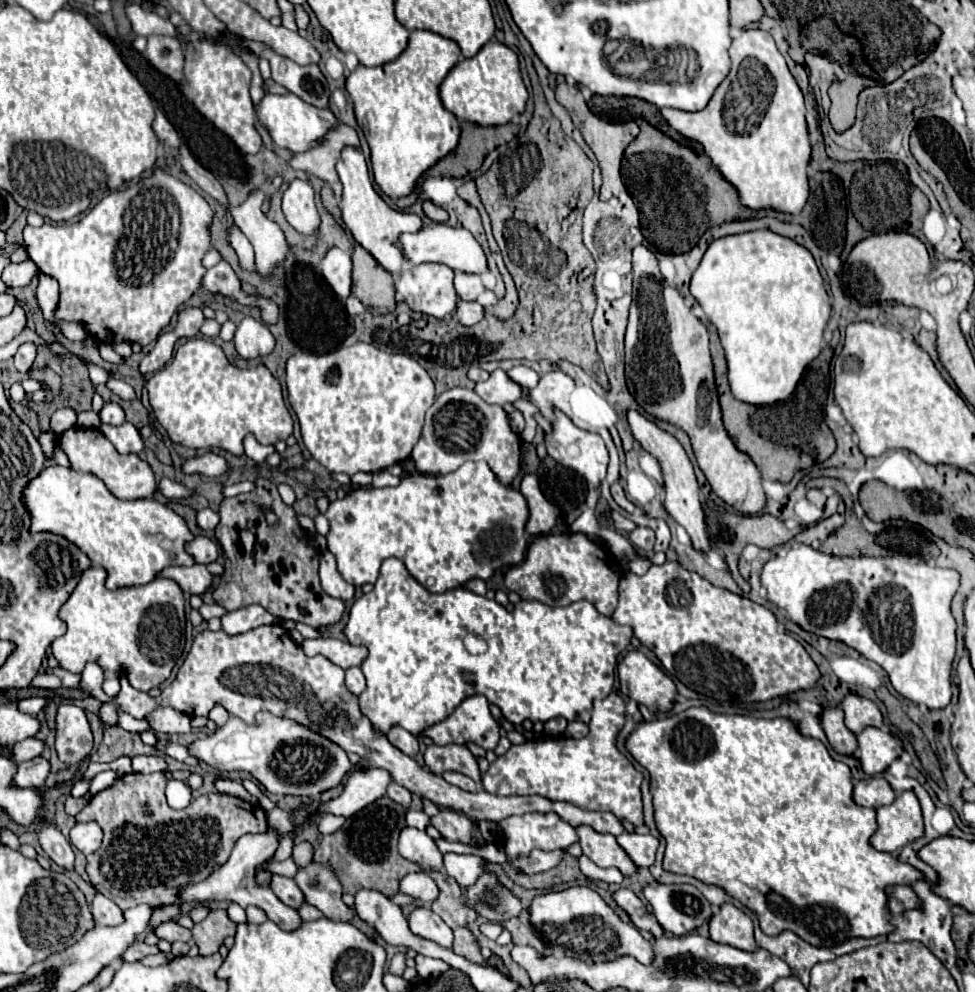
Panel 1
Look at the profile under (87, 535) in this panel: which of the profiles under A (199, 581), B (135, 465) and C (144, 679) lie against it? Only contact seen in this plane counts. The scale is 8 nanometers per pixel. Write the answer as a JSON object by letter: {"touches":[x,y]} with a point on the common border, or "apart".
{"A":{"touches":[175,565]},"B":{"touches":[107,486]},"C":{"touches":[119,587]}}

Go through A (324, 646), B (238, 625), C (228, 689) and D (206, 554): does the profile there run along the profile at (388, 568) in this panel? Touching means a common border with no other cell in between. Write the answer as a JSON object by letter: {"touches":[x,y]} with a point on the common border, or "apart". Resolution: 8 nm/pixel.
{"A":{"touches":[362,646]},"B":"apart","C":{"touches":[368,718]},"D":"apart"}

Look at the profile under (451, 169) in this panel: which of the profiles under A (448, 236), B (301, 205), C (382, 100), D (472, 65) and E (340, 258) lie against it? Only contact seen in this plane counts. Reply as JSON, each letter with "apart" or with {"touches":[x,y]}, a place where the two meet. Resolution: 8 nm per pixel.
{"A":"apart","B":"apart","C":{"touches":[450,151]},"D":{"touches":[484,125]},"E":"apart"}

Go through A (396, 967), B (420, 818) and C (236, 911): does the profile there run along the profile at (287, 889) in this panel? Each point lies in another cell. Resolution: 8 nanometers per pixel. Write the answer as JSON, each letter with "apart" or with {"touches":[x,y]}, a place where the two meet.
{"A":"apart","B":"apart","C":"apart"}

